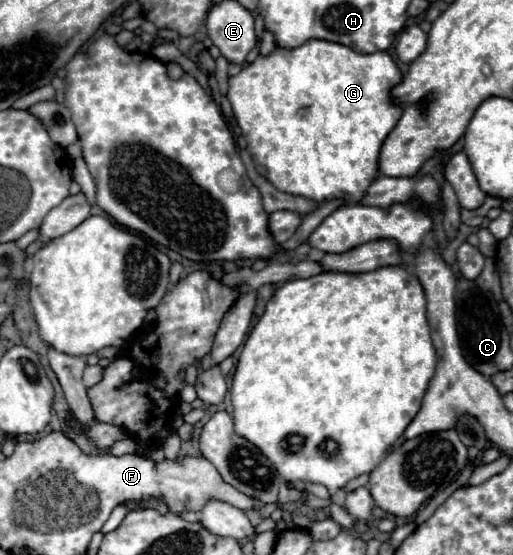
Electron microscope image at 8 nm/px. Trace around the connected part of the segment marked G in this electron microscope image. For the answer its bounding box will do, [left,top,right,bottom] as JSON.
[228,40,404,204]

